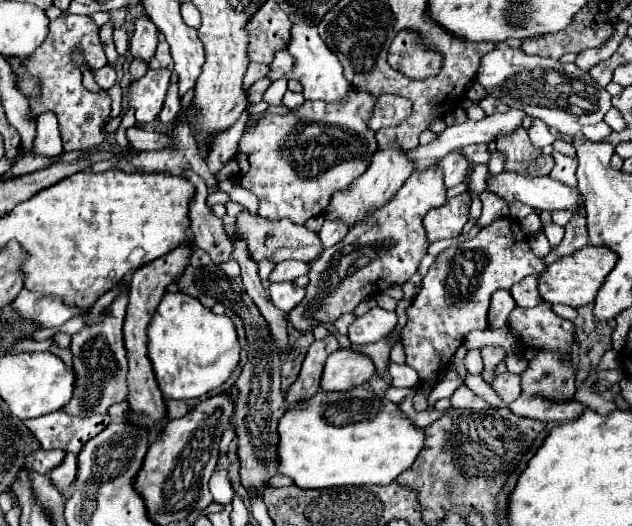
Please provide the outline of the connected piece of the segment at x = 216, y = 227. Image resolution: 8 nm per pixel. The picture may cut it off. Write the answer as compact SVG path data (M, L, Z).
M186 170L182 174L194 184L194 196L188 206L188 216L190 216L190 230L192 230L192 242L206 250L212 258L212 262L226 262L232 254L232 244L224 232L222 220L212 212L212 208L206 204L208 198L208 188L204 180L194 174L192 170Z

